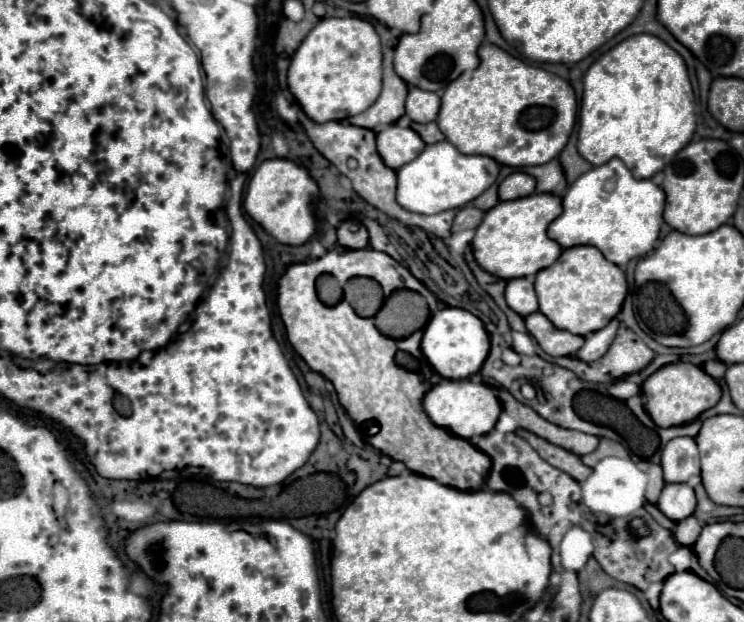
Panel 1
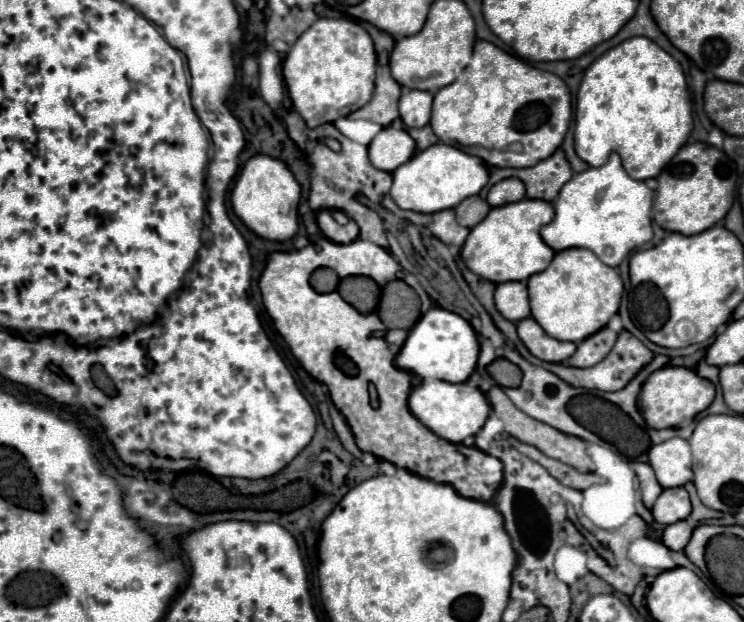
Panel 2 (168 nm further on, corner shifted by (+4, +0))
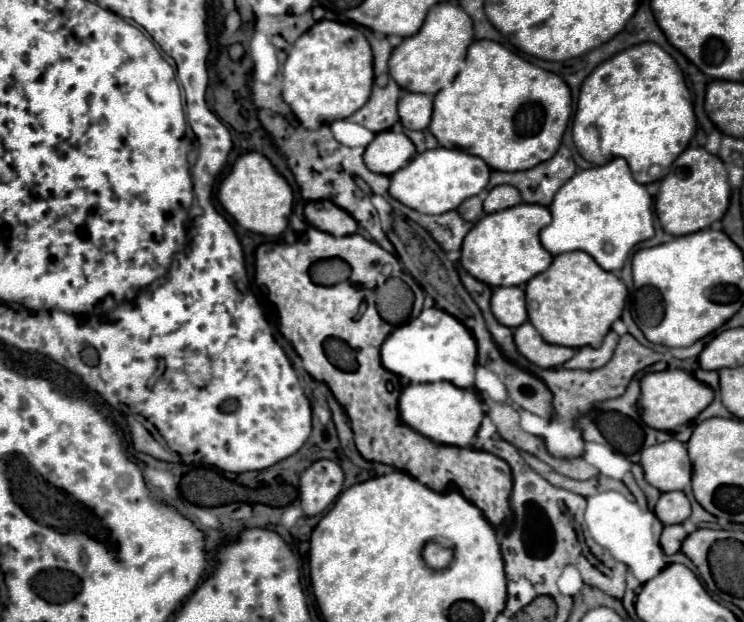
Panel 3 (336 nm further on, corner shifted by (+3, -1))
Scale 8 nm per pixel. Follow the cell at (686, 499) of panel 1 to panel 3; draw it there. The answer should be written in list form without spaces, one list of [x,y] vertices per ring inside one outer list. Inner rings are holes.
[[[665,492],[661,494],[655,506],[657,518],[667,524],[681,524],[691,514],[691,504],[683,492]]]

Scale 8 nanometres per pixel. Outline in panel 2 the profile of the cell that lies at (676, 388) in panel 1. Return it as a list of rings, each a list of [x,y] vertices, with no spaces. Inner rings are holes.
[[[666,365],[654,371],[642,385],[642,415],[652,429],[678,427],[684,419],[692,419],[714,401],[714,385],[698,377],[692,369]]]

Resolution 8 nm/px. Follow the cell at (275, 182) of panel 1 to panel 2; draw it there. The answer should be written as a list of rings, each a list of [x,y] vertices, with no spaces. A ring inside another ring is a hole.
[[[254,155],[240,171],[236,185],[230,195],[234,213],[250,227],[256,235],[270,241],[288,241],[298,233],[298,203],[300,203],[300,185],[294,179],[292,171],[284,161]]]

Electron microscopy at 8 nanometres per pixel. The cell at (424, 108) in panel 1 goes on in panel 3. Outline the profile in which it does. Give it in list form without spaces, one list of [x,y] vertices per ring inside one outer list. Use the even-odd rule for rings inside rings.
[[[405,92],[399,100],[399,118],[407,130],[425,130],[431,122],[433,98],[429,94]]]

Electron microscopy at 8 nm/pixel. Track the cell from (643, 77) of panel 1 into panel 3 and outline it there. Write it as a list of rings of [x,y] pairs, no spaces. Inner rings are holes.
[[[645,42],[605,60],[585,78],[577,102],[577,112],[573,118],[573,142],[587,162],[607,164],[613,158],[623,158],[627,160],[633,178],[639,184],[651,184],[667,176],[673,160],[689,146],[695,128],[697,120],[691,106],[691,94],[685,86],[677,62],[661,46]],[[653,166],[659,168],[657,176],[649,172]]]

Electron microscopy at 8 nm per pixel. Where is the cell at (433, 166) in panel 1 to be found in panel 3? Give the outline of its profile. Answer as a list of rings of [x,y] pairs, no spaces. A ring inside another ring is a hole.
[[[433,148],[417,154],[401,172],[391,176],[389,194],[401,204],[421,212],[421,214],[441,214],[455,210],[463,200],[477,196],[485,190],[491,176],[491,168],[477,156],[463,150],[451,148]]]

